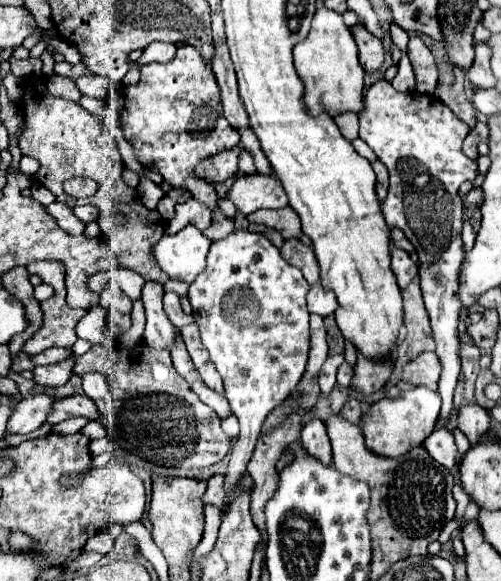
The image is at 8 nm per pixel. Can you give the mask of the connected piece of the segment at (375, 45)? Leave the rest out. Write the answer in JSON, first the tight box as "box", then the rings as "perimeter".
{"box":[351,25,385,71],"perimeter":[[[355,25],[351,29],[355,41],[357,41],[357,47],[359,47],[359,61],[363,65],[365,71],[379,71],[385,63],[385,49],[383,49],[383,43],[373,37],[363,25]]]}

